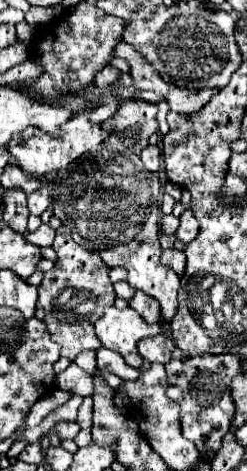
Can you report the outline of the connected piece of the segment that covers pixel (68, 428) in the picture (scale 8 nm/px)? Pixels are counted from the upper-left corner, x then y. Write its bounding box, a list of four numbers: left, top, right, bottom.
[57,421,79,439]

